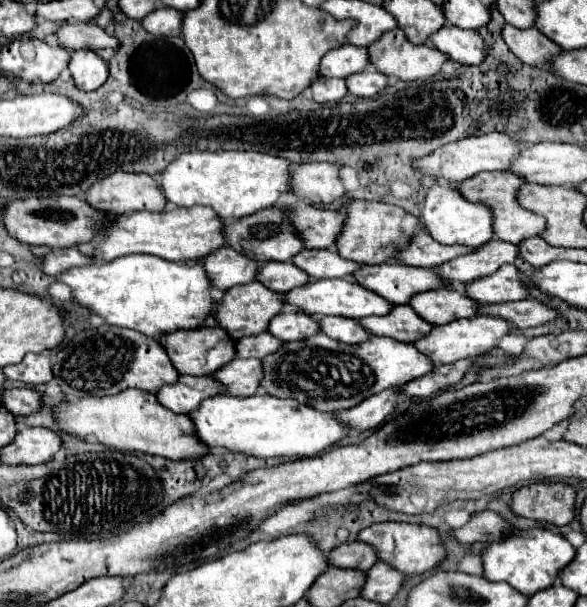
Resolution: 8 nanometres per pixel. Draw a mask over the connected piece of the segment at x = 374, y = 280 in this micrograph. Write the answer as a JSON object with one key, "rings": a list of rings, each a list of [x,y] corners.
{"rings":[[[376,264],[362,266],[354,274],[356,282],[364,288],[372,288],[394,304],[408,304],[412,296],[428,290],[448,288],[450,284],[434,270],[414,268],[406,264]]]}

